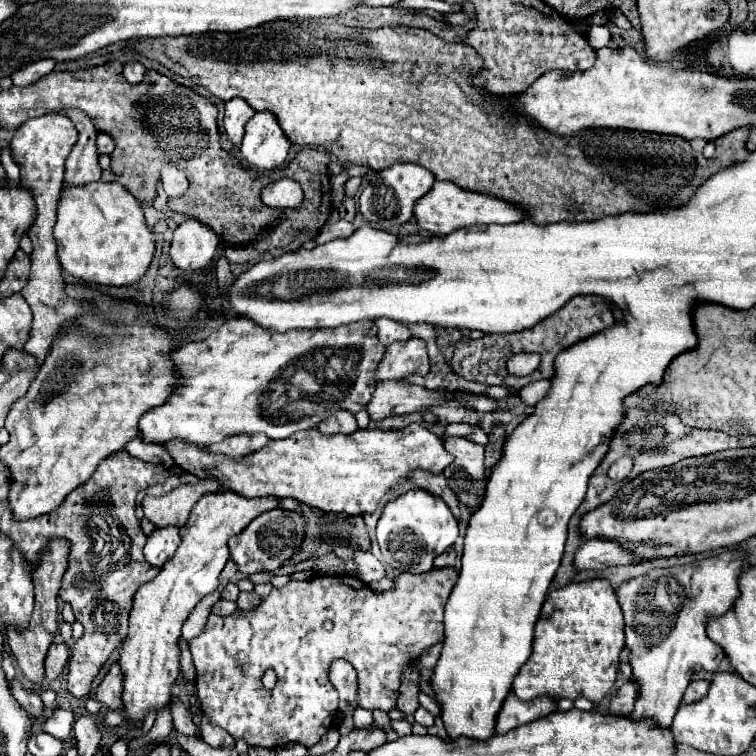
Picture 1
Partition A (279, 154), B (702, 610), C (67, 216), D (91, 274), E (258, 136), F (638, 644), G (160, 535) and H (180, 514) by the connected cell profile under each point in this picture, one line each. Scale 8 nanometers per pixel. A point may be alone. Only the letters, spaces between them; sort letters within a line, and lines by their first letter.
A E
B F
C D
G
H

